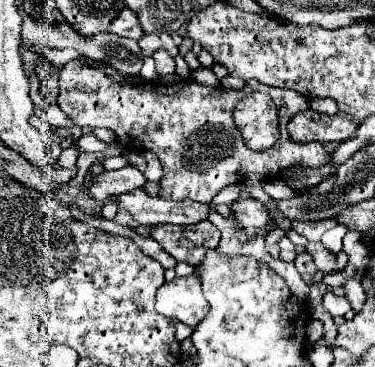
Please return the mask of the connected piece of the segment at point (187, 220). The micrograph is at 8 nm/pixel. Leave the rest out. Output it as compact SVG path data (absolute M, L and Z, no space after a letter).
M143 188L125 192L117 200L119 208L131 212L133 220L141 226L155 226L155 224L199 224L209 218L211 206L199 204L195 200L161 200L149 196Z

